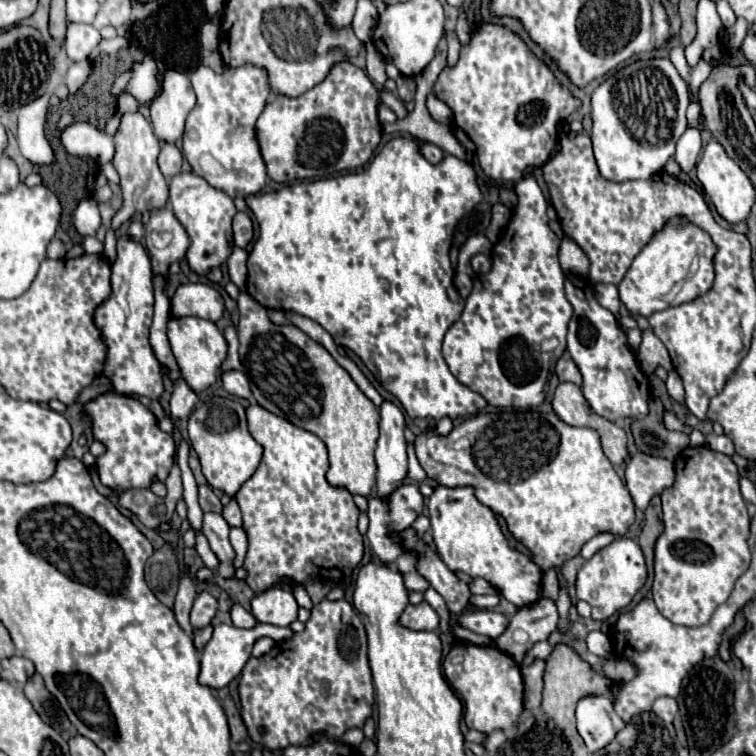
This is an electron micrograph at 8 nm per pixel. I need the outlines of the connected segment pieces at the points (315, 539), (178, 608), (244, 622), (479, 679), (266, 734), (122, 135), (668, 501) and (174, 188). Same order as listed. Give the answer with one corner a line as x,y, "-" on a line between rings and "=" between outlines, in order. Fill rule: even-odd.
258,404
248,406
246,416
248,416
250,434
264,448
264,456
262,456
258,470
236,494
236,500
242,510
242,518
244,518
244,532
248,534
248,552
244,560
244,568
248,572
246,584
254,592
266,592
282,584
282,578
290,578
292,594
296,602
304,608
312,608
310,596
304,586
312,578
318,578
318,576
328,576
331,582
333,578
334,580
346,580
352,576
354,568
360,564
364,556
362,534
358,532
360,510
354,504
352,494
348,494
348,490
328,484
326,446
318,436
290,424
284,418
274,416
272,412
264,410
=
186,572
180,578
180,586
178,586
178,594
176,594
176,604
174,604
174,614
176,614
176,620
178,620
180,628
188,636
192,636
192,626
188,622
188,616
190,616
194,598
196,598
196,586
194,586
194,580
190,578
190,574
=
232,604
230,616
232,616
232,624
234,624
236,628
252,628
252,626
256,626
254,616
252,616
250,612
246,612
240,604
=
458,644
444,658
444,674
450,686
460,694
464,702
464,722
482,734
490,734
496,728
512,730
524,710
524,680
518,662
496,650
494,646
=
322,600
312,608
312,616
306,622
304,632
298,632
284,642
276,642
268,654
250,658
246,662
240,674
238,694
242,704
242,720
250,738
272,750
284,750
288,746
310,746
316,734
340,740
346,730
362,730
366,720
372,718
374,684
368,666
366,630
356,610
346,600
=
138,112
124,114
122,122
120,122
120,128
114,134
114,142
116,142
116,154
114,154
112,164
118,172
118,176
120,176
120,188
122,188
124,202
122,202
122,208
116,212
104,240
103,256
110,264
113,264
117,256
115,231
118,226
128,222
134,214
160,210
168,202
168,182
160,174
160,168
156,164
156,158
158,158
158,152
160,152
160,142
156,138
152,126
144,120
144,116
138,114
=
688,446
674,460
674,466
676,482
662,492
664,532
654,546
652,596
660,614
664,614
664,618
668,618
670,622
676,622
678,626
704,626
704,622
708,622
708,618
714,614
716,606
728,600
736,578
740,578
740,574
748,570
750,516
740,494
740,474
730,456
708,446
=
180,172
170,180
170,204
174,216
190,236
190,248
186,252
190,268
198,274
206,274
210,268
226,262
232,252
232,218
236,214
232,198
224,194
224,190
208,186
198,174

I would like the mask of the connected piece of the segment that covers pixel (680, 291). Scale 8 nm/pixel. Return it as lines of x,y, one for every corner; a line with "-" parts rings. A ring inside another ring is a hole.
672,220
666,224
662,232
658,232
634,258
628,274
618,284
620,300
630,310
632,316
652,316
658,310
666,310
672,306
668,300
672,288
676,288
676,306
682,302
690,302
696,296
704,294
714,280
712,256
716,248
710,236
692,226
686,220

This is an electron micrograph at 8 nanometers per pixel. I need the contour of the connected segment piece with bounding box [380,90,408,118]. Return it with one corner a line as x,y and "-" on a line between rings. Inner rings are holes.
380,90
380,104
386,104
398,118
404,118
408,112
406,112
406,106
388,90

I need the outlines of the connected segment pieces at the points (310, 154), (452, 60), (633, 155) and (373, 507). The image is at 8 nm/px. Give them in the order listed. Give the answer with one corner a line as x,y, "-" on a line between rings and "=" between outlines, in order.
348,60
332,66
324,82
316,84
298,98
272,96
256,122
256,138
264,164
268,164
268,176
282,184
292,184
304,178
328,178
342,170
360,168
372,158
376,146
380,144
380,136
382,128
378,122
378,88
364,70
350,64
=
448,34
448,64
450,66
456,66
458,62
458,56
460,56
460,42
454,34
=
668,58
636,60
612,76
608,76
592,94
592,144
600,174
612,182
628,180
648,180
652,174
664,170
666,162
674,154
676,140
686,130
686,108
688,108
688,88
680,78
678,70
=
402,484
388,496
370,496
368,498
370,528
368,528
366,536
382,564
394,564
396,558
404,552
404,548
400,546
400,530
406,530
422,514
422,506
424,506
424,498
418,492
418,486
412,486
412,484

